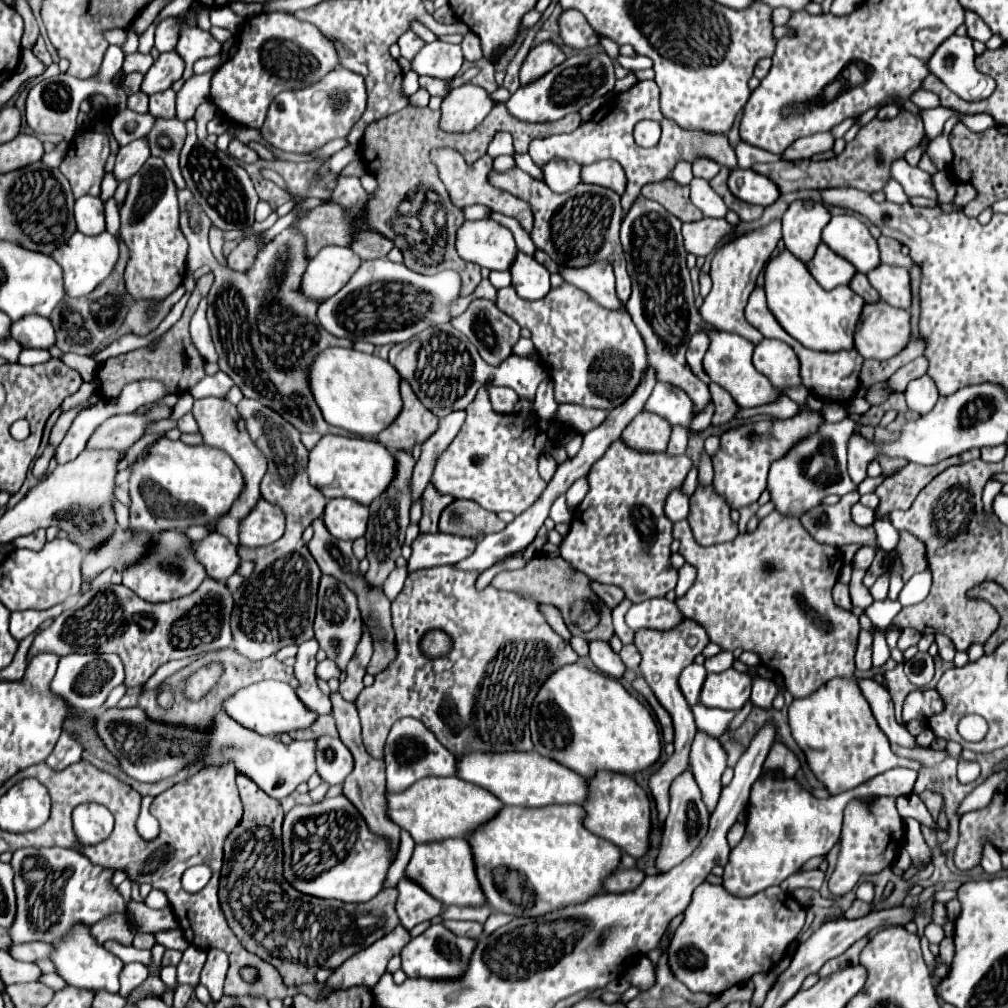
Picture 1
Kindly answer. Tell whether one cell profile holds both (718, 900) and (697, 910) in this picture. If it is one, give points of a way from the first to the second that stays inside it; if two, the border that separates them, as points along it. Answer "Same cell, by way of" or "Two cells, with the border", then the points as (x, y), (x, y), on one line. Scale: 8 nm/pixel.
Same cell, by way of (707, 907)

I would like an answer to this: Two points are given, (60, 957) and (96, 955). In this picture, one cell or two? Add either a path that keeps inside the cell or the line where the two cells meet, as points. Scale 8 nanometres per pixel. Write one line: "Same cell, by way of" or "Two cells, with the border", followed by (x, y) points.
Same cell, by way of (78, 958)

